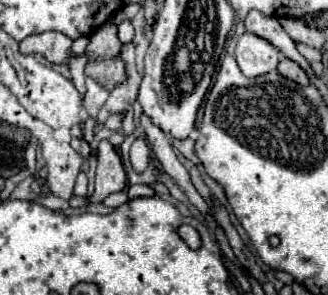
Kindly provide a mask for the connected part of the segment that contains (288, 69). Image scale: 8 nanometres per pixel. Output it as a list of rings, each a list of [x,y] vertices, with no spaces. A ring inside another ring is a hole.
[[[283,58],[279,62],[279,74],[285,76],[285,78],[289,78],[289,80],[293,80],[293,82],[297,82],[297,84],[303,84],[303,86],[309,84],[309,76],[293,60],[289,60],[289,58]]]

